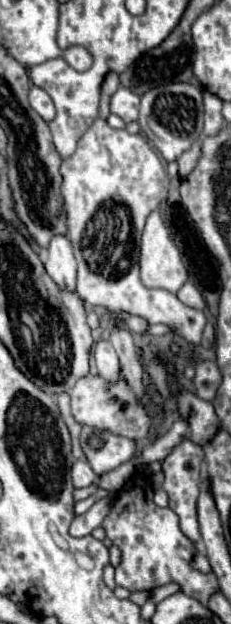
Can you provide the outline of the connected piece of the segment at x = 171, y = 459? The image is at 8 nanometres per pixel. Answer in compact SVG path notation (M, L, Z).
M188 436L182 438L182 442L178 446L174 446L170 450L170 454L162 460L162 472L164 472L164 484L162 488L168 494L168 508L172 508L178 518L180 518L180 528L182 532L192 540L192 542L200 542L200 530L198 530L198 518L196 518L196 500L200 494L200 482L202 482L202 460L204 460L204 452L198 444L194 444Z

